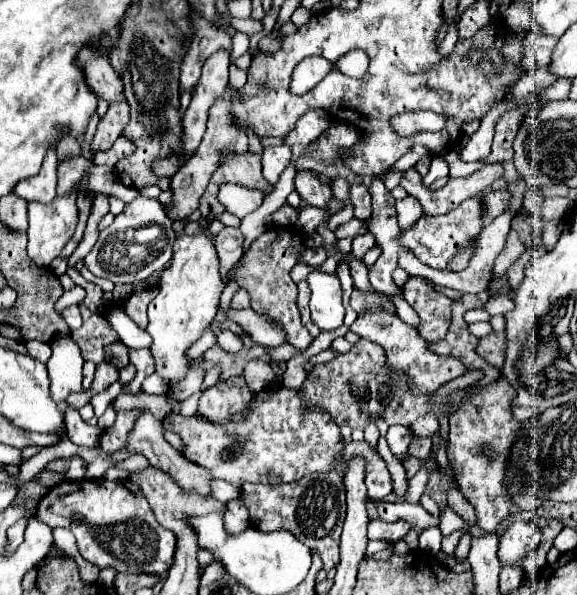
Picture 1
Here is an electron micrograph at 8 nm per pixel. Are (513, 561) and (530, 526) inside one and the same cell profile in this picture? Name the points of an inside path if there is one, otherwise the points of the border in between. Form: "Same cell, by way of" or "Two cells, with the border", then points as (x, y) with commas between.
Same cell, by way of (515, 539)

